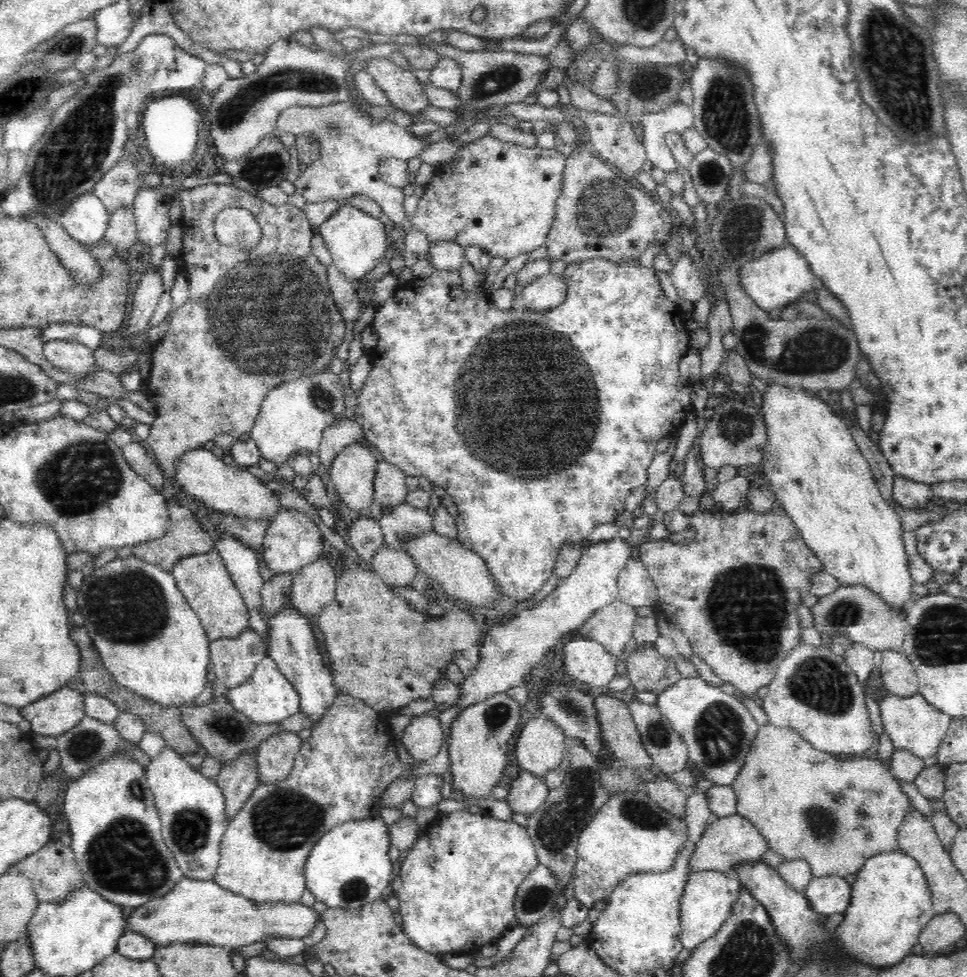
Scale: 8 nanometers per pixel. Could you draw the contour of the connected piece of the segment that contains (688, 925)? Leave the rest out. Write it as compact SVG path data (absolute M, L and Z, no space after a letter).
M700 871L692 873L687 880L680 904L680 942L686 950L694 950L698 944L715 936L724 922L732 915L739 896L739 879L735 873Z

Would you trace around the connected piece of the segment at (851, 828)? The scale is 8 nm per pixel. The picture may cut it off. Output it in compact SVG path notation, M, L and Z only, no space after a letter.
M773 724L762 725L757 732L756 738L750 745L744 764L741 766L737 779L731 784L737 798L737 813L752 821L762 836L766 837L769 848L782 854L784 860L806 859L812 869L812 877L819 876L848 876L857 874L864 866L865 860L871 856L882 853L894 852L897 849L897 832L904 817L911 811L911 800L906 796L903 788L899 785L890 770L877 758L861 758L840 761L834 755L816 750L812 745L802 738L794 729L788 727L777 727Z

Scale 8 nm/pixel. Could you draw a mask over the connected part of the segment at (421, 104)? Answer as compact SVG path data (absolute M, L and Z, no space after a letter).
M389 57L370 58L364 70L371 74L375 84L395 108L416 115L431 105L429 96L412 70L400 68Z

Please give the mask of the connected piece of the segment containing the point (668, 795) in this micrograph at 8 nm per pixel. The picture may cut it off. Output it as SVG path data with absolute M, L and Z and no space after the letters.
M656 773L644 788L647 795L654 800L660 808L666 812L677 816L677 818L685 818L686 816L686 795L676 785L669 775L664 773Z

